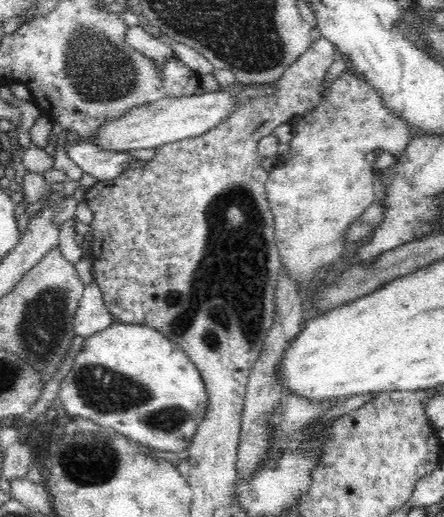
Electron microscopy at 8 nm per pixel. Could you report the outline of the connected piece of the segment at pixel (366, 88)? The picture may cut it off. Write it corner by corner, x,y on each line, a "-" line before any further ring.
349,68
345,69
343,74
330,86
330,90
321,92
321,102
313,108
313,110
307,110
305,114
301,115
300,119
292,125
292,139
290,143
284,150
282,154
279,166
275,167
271,172
269,172
269,179
266,183
266,196
269,202
269,207
271,208
271,213
274,217
275,226
275,238
277,242
277,249
280,255
280,265
284,268
286,274
296,282
298,286
299,294
303,297
312,296
312,292
309,292
309,282
313,275
317,273
321,268
333,266
334,264
339,264
343,258
343,252
346,250
347,245
345,240
345,233
349,231
349,228
359,221
359,218
370,208
377,200
374,188
374,171
371,165
365,161
365,154
367,152
373,152
377,148
382,148
383,150
388,150
391,154
403,154
403,150
407,148
409,140
411,140
411,135
409,134
409,127
405,124
405,121
400,116
395,116
388,108
385,106
383,99
380,98
380,94
371,88
365,80
360,76
357,76

